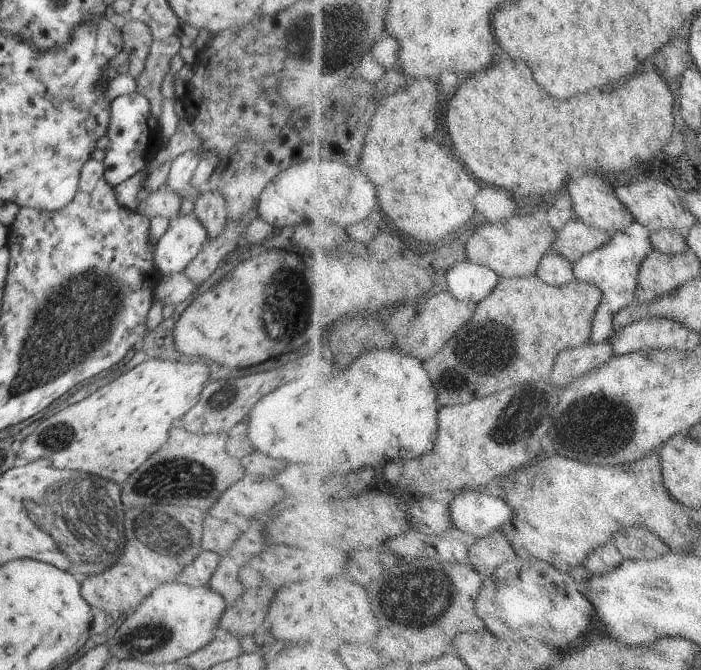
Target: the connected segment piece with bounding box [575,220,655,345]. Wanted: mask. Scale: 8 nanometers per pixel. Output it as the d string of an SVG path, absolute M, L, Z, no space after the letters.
M638 220L632 223L626 230L620 231L610 244L599 248L584 257L582 261L575 263L575 273L578 279L596 283L605 292L603 304L595 316L594 334L590 343L610 342L615 335L615 318L621 310L636 303L639 290L639 280L644 261L655 249L652 238L653 231L650 227L644 226Z

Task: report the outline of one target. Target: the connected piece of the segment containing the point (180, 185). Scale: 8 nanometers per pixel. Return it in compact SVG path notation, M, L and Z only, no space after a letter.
M193 150L184 152L172 161L166 185L169 186L169 189L177 192L183 199L190 198L194 195L196 195L196 199L198 196L195 189L192 188L190 180L200 159L200 153Z

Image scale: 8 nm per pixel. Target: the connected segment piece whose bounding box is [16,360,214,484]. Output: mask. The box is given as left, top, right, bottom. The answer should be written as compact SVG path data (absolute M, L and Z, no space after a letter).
M146 360L132 370L124 372L106 386L102 386L92 396L42 420L38 428L22 444L18 444L16 451L19 463L48 458L54 468L98 474L122 484L148 456L152 456L168 440L168 430L172 422L182 418L190 410L190 406L194 406L199 401L204 384L214 373L213 368L214 366L210 366L207 362L186 364L186 362L168 362L168 360Z

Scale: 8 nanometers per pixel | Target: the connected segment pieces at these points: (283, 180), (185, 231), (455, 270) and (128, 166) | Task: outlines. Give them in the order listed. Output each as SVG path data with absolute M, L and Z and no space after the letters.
M310 154L279 172L256 202L260 218L274 228L292 228L300 219L339 222L350 228L352 224L366 220L381 200L379 188L358 167Z
M193 211L170 217L166 232L157 240L153 250L153 261L161 276L182 273L188 263L204 248L208 236L206 227L194 216Z
M463 257L450 268L447 280L448 288L460 300L480 304L499 288L502 277L491 266L478 264L468 257Z
M138 92L120 95L111 102L107 135L110 146L106 148L104 160L105 179L110 186L118 186L132 178L136 172L148 165L163 146L162 130L158 120L151 113L150 101Z

